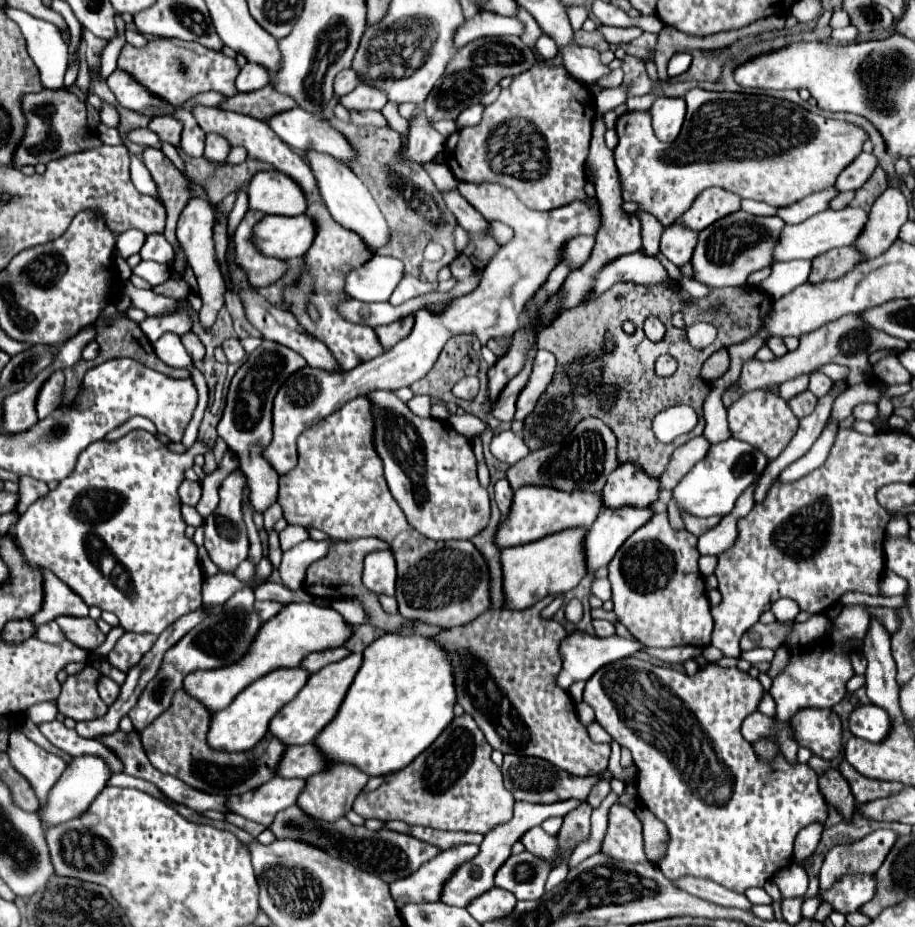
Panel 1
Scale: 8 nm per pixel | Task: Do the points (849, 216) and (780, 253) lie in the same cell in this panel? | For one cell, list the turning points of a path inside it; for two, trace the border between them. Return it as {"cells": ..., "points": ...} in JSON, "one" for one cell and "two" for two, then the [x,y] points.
{"cells":"one","points":[[836,218]]}

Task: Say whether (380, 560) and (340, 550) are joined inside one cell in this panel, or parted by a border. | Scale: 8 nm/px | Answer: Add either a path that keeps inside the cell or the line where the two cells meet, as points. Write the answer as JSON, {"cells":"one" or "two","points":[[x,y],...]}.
{"cells":"two","points":[[377,595],[369,591],[362,584],[364,559],[373,551],[390,550]]}

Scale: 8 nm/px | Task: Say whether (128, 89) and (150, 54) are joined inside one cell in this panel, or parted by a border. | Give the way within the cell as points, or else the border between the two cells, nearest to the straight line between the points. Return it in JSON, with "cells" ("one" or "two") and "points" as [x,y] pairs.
{"cells":"two","points":[[117,69],[131,76],[142,88],[149,89],[154,96],[157,96],[160,100],[165,100],[168,104]]}

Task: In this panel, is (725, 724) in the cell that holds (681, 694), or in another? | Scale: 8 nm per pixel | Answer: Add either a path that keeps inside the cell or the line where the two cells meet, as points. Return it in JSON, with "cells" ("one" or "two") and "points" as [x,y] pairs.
{"cells":"one","points":[[705,718],[708,727]]}

